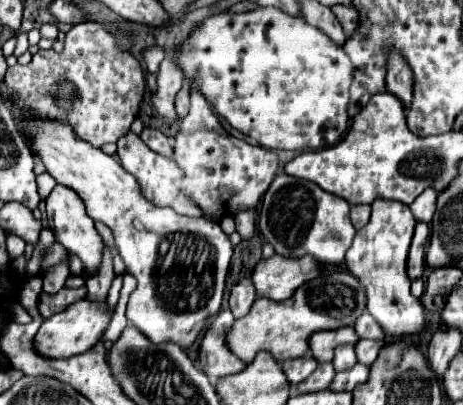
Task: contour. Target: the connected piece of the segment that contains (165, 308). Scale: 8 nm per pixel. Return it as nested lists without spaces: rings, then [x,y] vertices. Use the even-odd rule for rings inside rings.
[[[26,117],[26,131],[46,171],[60,185],[78,193],[86,205],[86,213],[94,221],[102,221],[112,229],[120,257],[126,263],[126,273],[138,281],[128,301],[128,323],[156,345],[174,343],[182,351],[188,351],[206,329],[208,319],[220,311],[232,257],[228,235],[214,221],[178,215],[170,207],[150,203],[142,195],[134,175],[124,171],[114,157],[90,143],[78,141],[70,127]]]

